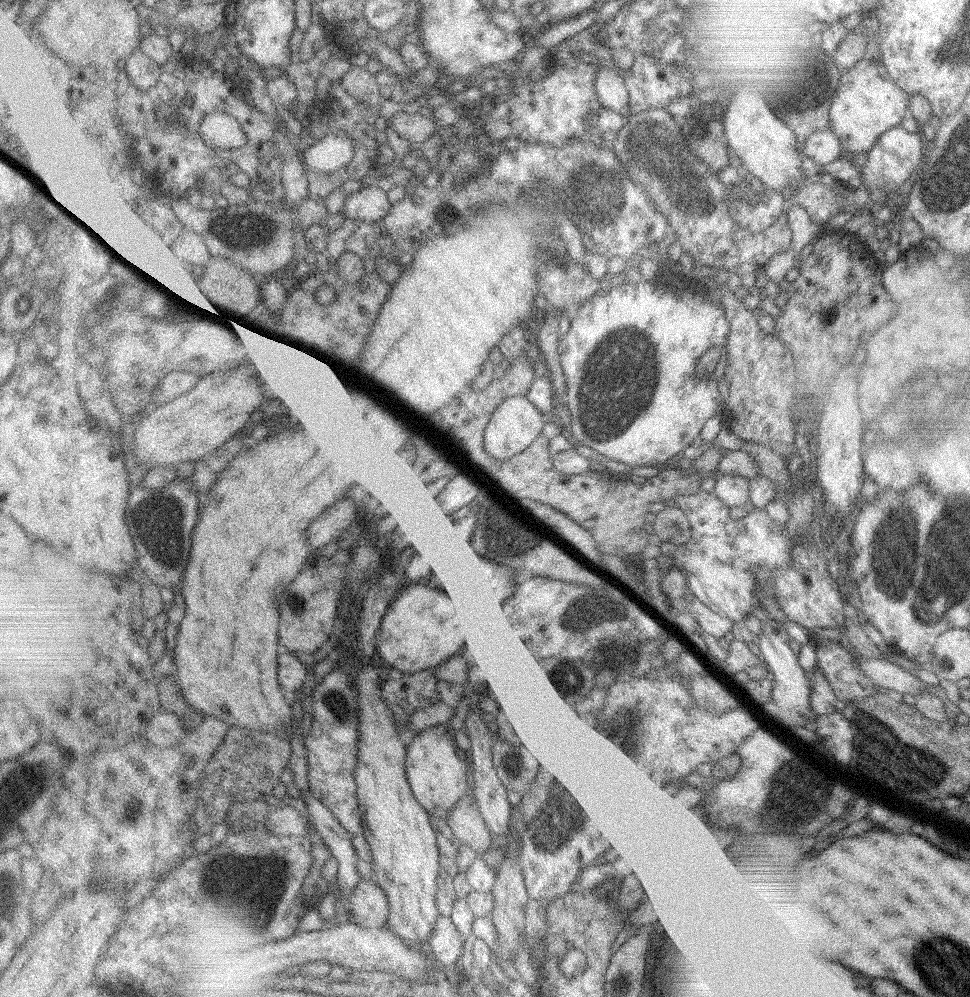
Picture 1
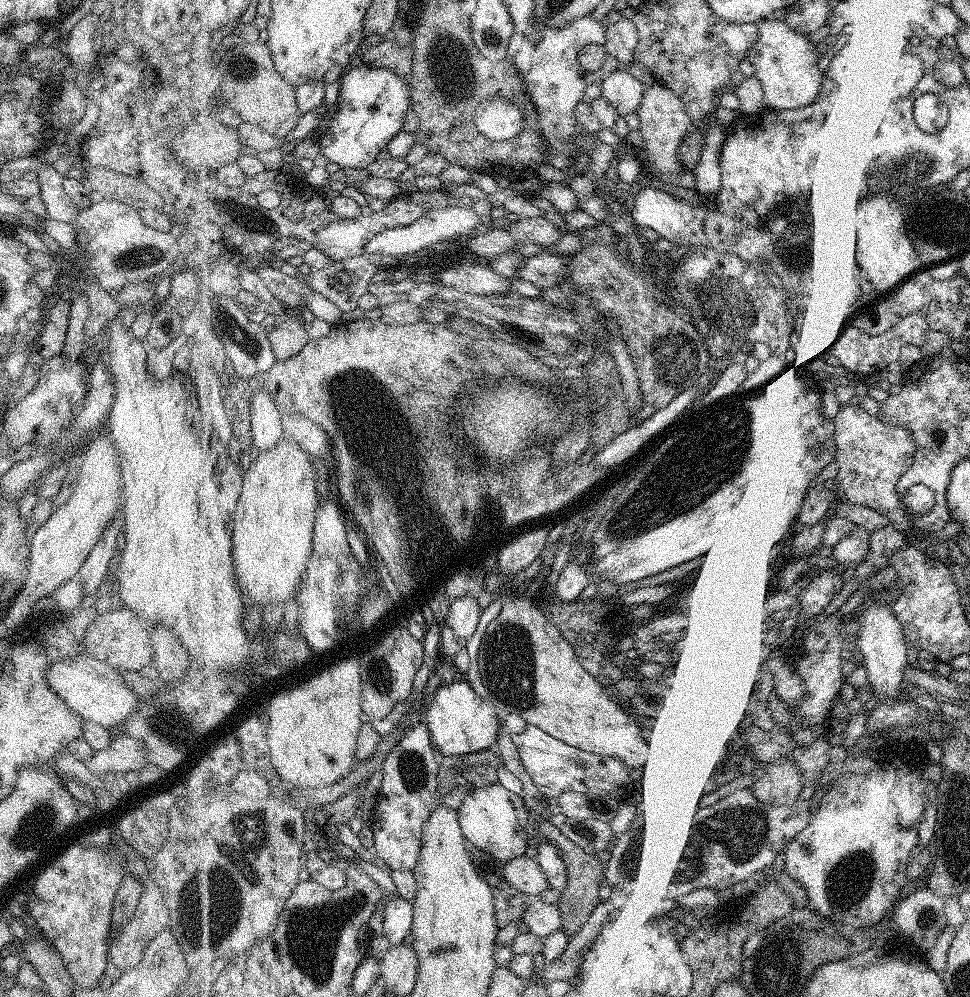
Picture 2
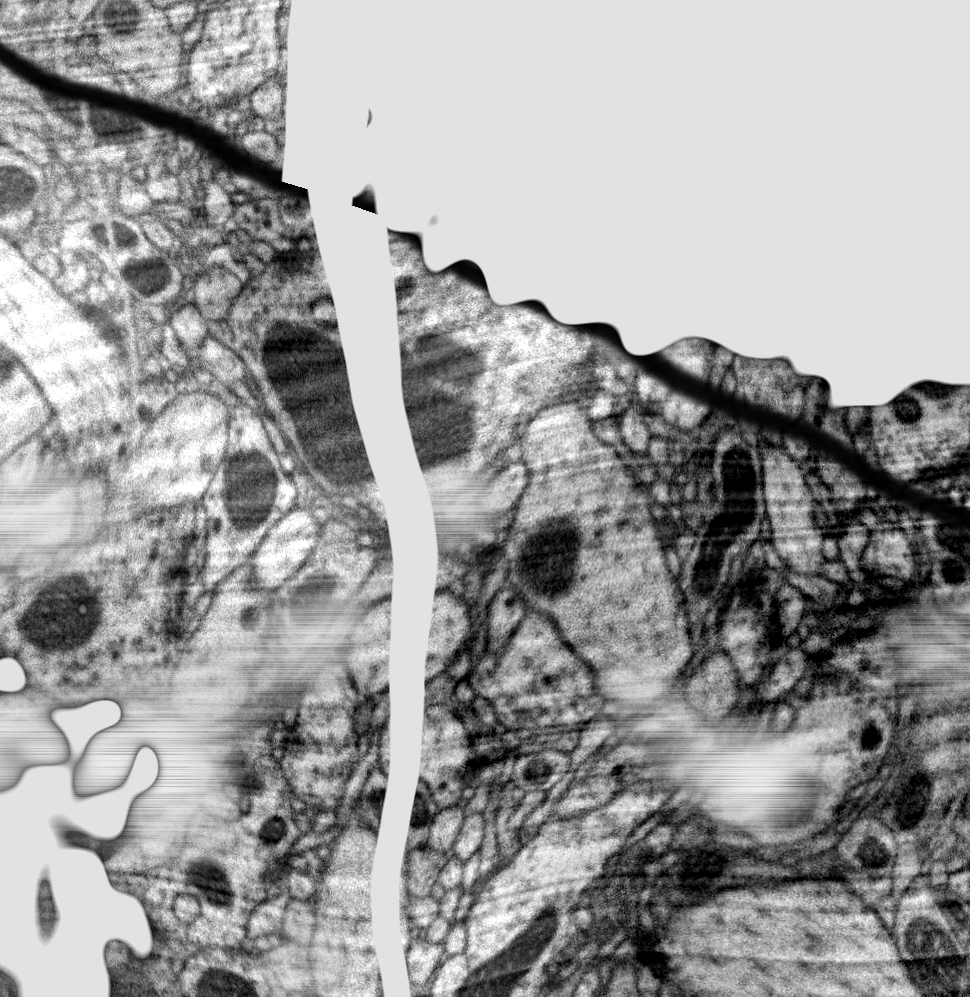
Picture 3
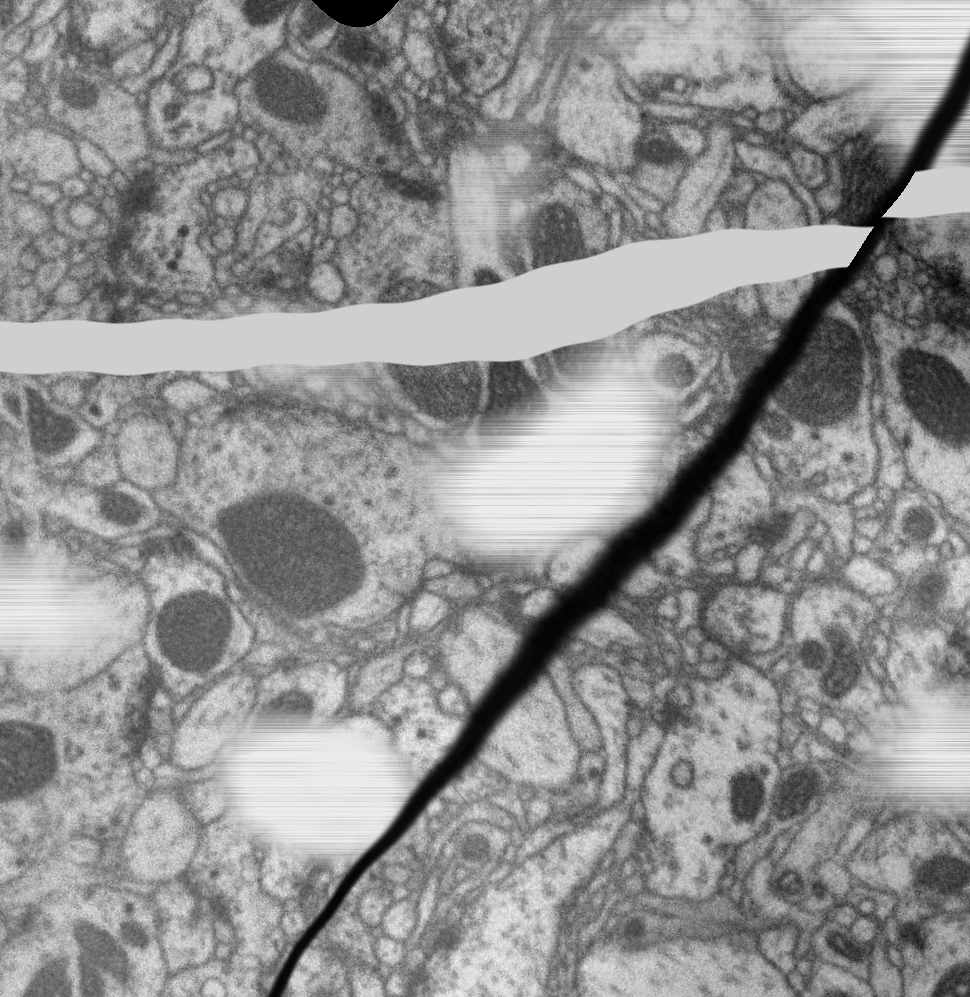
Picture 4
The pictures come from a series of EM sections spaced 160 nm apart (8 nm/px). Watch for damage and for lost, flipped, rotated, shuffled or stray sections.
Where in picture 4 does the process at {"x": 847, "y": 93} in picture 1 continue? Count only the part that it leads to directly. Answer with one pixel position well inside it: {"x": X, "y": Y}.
{"x": 777, "y": 221}

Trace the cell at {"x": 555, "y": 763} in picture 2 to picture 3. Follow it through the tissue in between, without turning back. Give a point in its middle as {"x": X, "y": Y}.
{"x": 538, "y": 687}

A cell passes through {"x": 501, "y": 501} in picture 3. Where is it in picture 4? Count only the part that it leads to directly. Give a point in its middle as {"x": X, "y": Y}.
{"x": 430, "y": 609}

